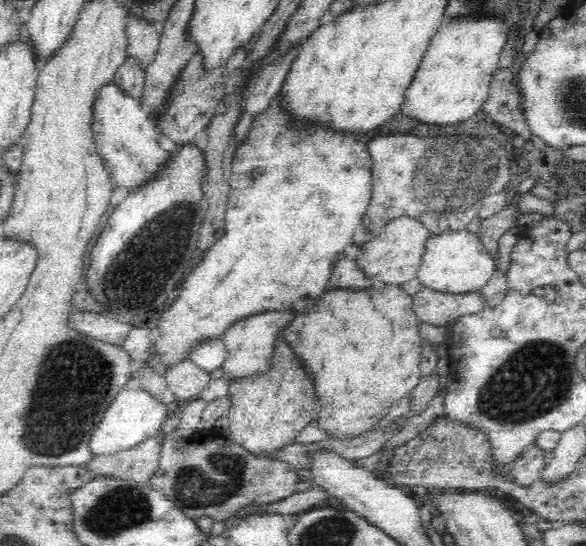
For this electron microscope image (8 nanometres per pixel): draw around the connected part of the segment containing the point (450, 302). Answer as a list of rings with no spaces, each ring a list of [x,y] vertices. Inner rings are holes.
[[[422,287],[413,297],[412,310],[421,323],[446,326],[464,315],[474,315],[485,308],[480,292],[452,294]]]

